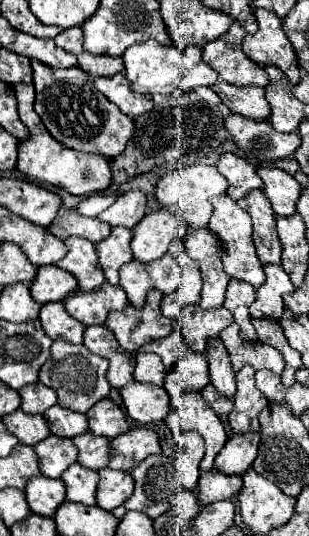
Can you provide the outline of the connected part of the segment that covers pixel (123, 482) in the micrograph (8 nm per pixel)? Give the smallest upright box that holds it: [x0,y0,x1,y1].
[96,467,134,511]

